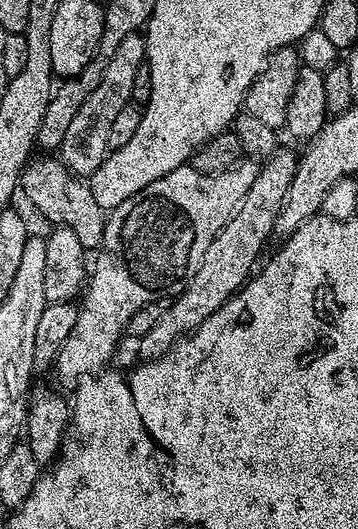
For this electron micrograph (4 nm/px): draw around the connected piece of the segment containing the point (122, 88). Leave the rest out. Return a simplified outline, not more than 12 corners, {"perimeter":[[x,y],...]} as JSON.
{"perimeter":[[123,37],[59,148],[66,172],[91,177],[108,131],[130,106],[144,38]]}

